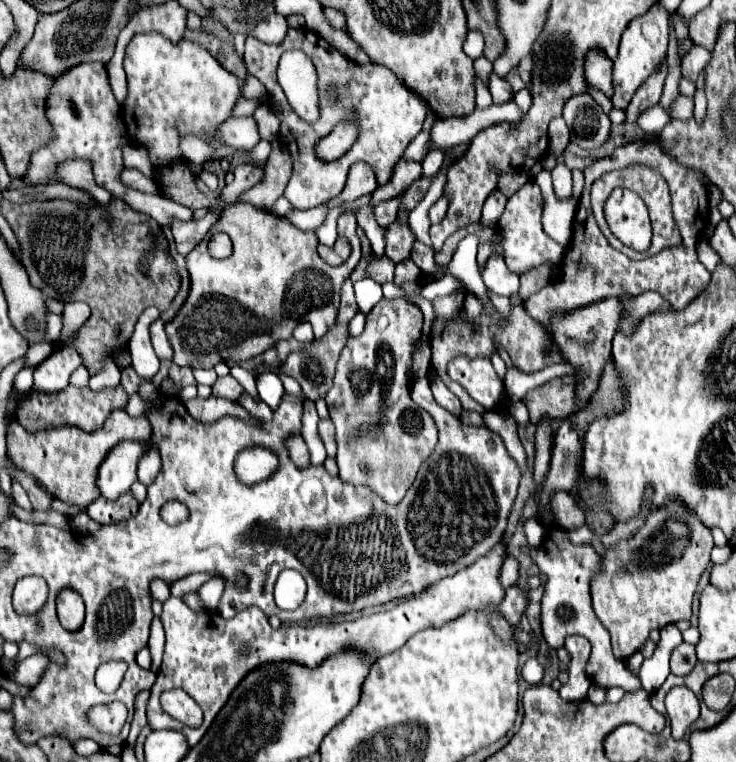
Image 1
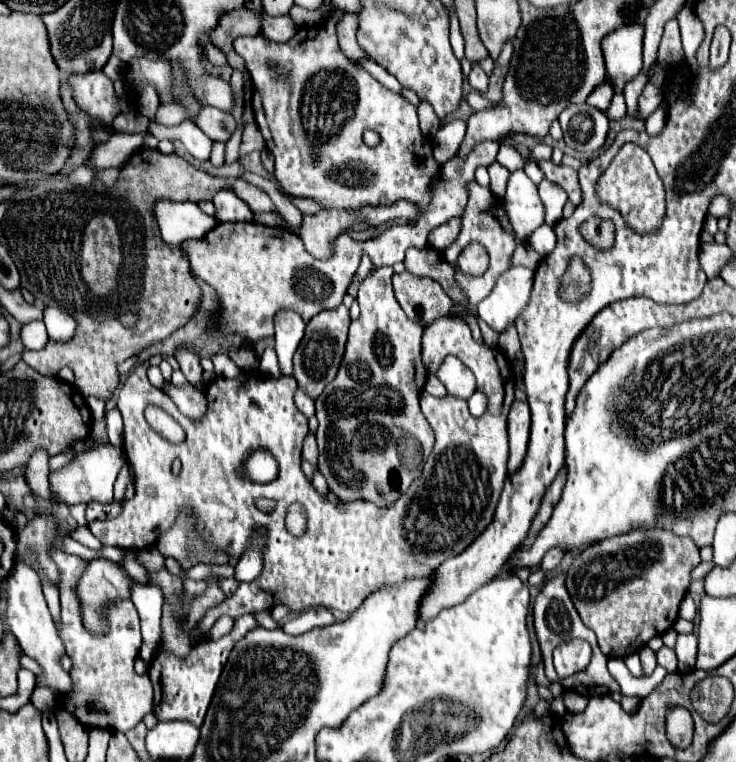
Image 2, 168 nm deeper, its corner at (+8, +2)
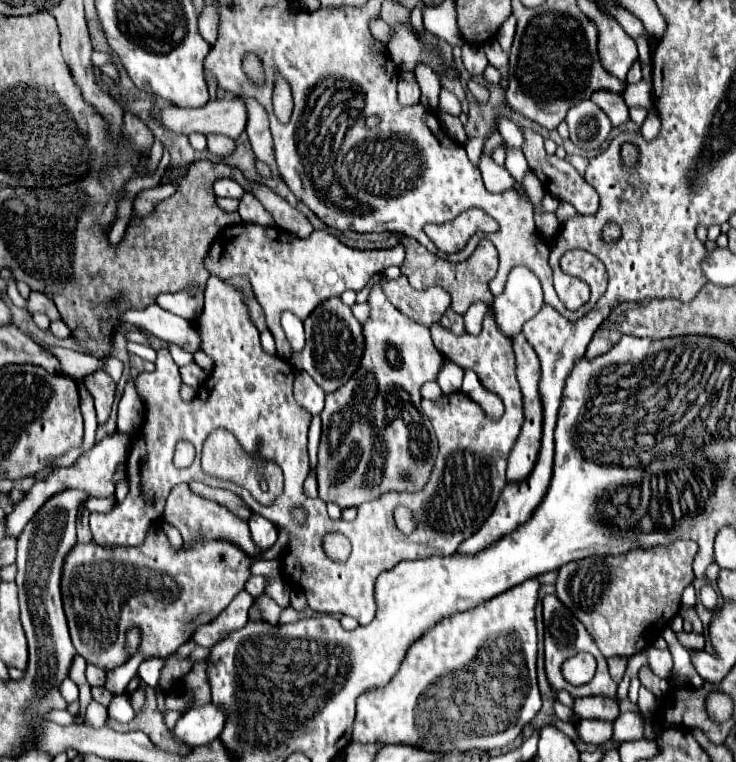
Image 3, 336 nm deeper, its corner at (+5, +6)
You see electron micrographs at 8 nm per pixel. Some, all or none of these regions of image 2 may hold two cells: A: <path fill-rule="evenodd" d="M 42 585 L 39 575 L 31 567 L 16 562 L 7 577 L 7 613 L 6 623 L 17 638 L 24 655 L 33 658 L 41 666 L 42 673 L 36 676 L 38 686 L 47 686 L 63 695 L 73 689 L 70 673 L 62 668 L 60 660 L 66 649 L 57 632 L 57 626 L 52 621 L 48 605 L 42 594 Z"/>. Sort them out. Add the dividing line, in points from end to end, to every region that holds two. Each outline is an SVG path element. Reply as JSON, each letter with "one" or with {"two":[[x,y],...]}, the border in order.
{"A":"one"}

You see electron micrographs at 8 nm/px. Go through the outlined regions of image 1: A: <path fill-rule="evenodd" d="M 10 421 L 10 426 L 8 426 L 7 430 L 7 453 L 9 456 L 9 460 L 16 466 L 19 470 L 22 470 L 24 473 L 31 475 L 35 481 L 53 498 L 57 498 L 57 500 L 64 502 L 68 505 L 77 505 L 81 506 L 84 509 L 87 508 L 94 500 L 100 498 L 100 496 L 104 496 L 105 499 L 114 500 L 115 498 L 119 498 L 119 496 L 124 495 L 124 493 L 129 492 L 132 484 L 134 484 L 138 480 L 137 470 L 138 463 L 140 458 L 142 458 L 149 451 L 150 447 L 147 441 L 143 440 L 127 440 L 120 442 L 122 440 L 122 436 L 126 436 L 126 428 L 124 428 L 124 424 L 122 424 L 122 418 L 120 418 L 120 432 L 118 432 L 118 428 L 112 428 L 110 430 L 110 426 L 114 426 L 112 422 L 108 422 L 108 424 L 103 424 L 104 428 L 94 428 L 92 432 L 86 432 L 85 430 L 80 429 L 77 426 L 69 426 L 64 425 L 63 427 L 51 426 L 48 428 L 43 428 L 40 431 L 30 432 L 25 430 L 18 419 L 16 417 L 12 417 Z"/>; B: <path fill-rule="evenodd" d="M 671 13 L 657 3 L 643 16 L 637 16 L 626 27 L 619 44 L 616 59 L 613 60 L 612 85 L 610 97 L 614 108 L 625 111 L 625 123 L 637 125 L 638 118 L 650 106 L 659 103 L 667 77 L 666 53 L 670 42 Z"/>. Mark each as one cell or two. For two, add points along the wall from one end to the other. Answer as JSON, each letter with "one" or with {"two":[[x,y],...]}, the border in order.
{"A":{"two":[[119,443],[104,456],[96,470],[96,485],[101,495]]},"B":{"two":[[665,60],[636,90],[625,110]]}}

